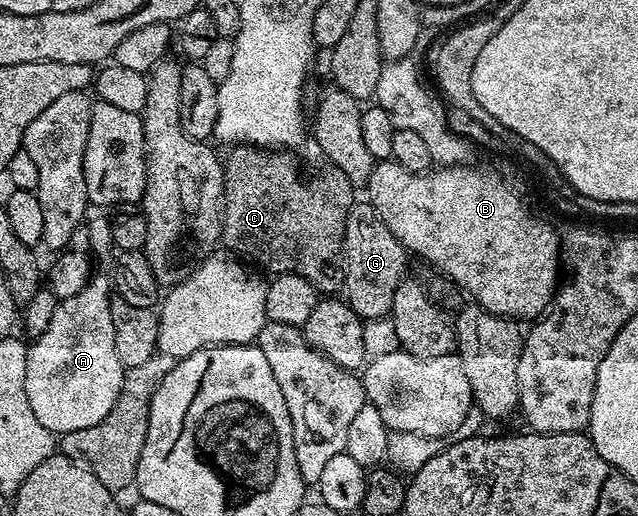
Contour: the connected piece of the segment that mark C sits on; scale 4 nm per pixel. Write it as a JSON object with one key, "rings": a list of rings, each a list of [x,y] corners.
{"rings":[[[240,144],[228,153],[231,154],[223,161],[222,244],[227,244],[226,248],[232,254],[246,259],[252,266],[268,269],[268,274],[302,275],[320,294],[338,294],[343,288],[341,258],[345,219],[353,204],[353,186],[349,179],[345,179],[345,171],[326,167],[316,177],[302,181],[299,165],[290,157],[290,152],[264,151],[254,145]]]}

